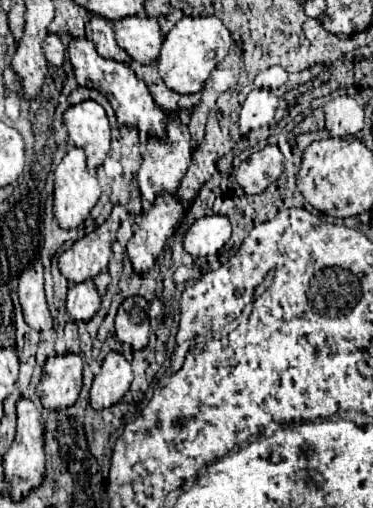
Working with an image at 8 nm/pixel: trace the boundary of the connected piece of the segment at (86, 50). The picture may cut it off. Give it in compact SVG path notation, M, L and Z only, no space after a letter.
M73 38L71 40L71 44L69 44L69 58L71 58L73 70L75 70L77 84L83 86L83 88L99 90L101 94L105 94L109 104L115 110L115 116L117 116L119 124L135 128L143 140L147 140L147 138L165 140L167 114L155 104L155 100L151 98L145 82L141 78L137 78L135 72L127 64L101 58L97 54L93 42L89 42L87 38Z

